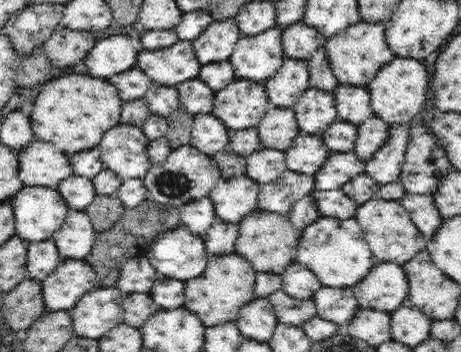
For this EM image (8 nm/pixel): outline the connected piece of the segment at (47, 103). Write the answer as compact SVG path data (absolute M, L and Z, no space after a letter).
M89 74L60 76L44 84L34 110L32 130L40 140L56 142L69 155L95 148L110 128L118 126L121 119L123 101L119 98L116 86L106 79L94 78Z

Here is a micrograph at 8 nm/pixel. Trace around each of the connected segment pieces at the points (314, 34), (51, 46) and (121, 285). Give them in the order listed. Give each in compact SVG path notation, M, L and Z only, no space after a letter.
M303 20L284 28L282 33L283 59L307 61L326 42L325 36Z
M59 26L44 42L43 47L51 64L64 68L79 60L84 61L94 44L90 31L75 31Z
M150 255L130 257L122 265L116 286L122 291L123 296L133 292L149 294L157 277Z

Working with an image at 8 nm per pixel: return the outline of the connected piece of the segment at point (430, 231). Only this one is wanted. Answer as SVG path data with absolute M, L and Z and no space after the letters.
M405 193L401 198L403 208L409 213L411 220L426 237L430 240L438 227L443 224L442 216L435 205L435 200L431 194L411 195Z

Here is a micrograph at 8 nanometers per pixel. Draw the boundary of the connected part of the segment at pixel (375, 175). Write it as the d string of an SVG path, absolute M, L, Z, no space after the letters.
M391 127L386 143L365 162L365 172L380 184L399 182L410 138L408 129Z

